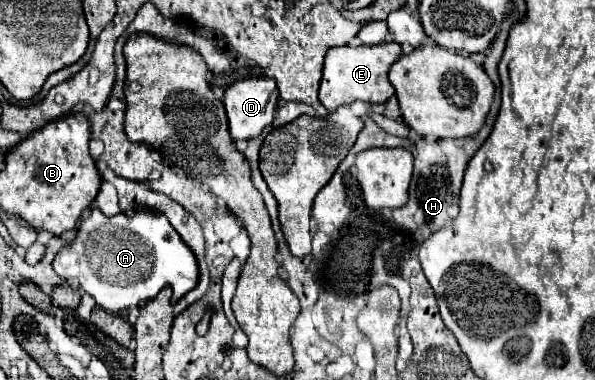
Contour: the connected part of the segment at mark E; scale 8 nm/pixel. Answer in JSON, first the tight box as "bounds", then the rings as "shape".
{"bounds":[319,43,401,111],"shape":[[[381,43],[373,47],[345,45],[345,47],[329,49],[323,65],[319,101],[327,107],[327,111],[335,111],[337,107],[349,105],[353,101],[385,103],[393,95],[393,85],[387,79],[387,71],[399,59],[399,55],[401,55],[399,43]]]}

